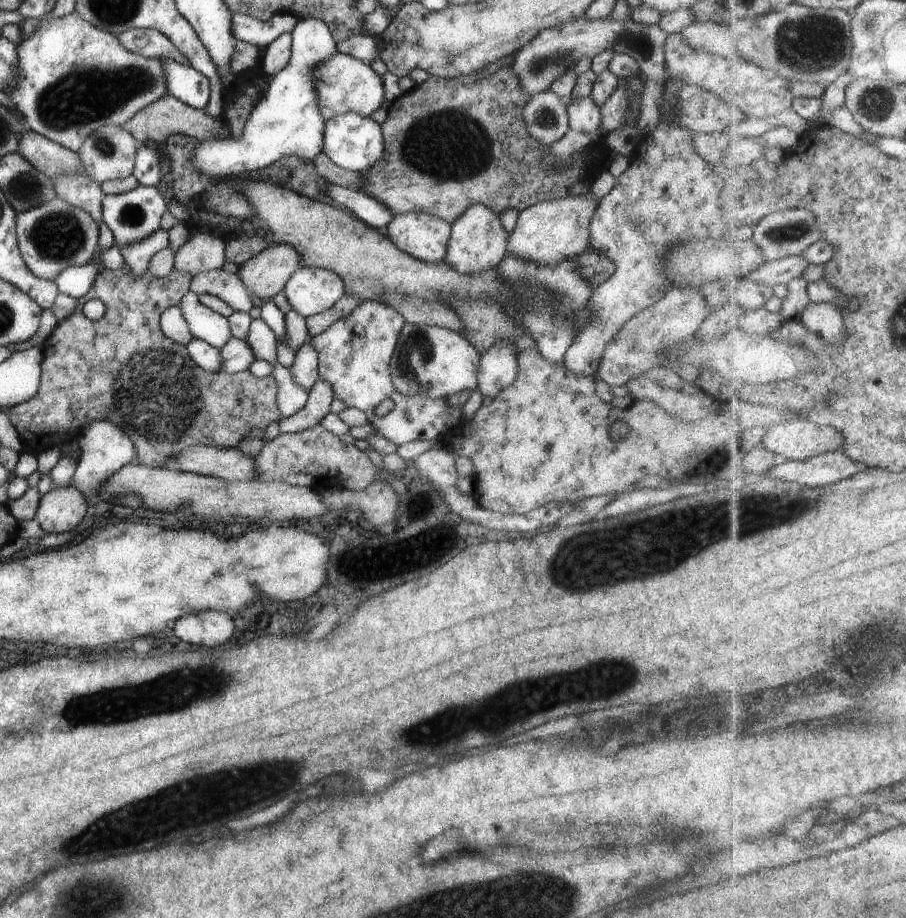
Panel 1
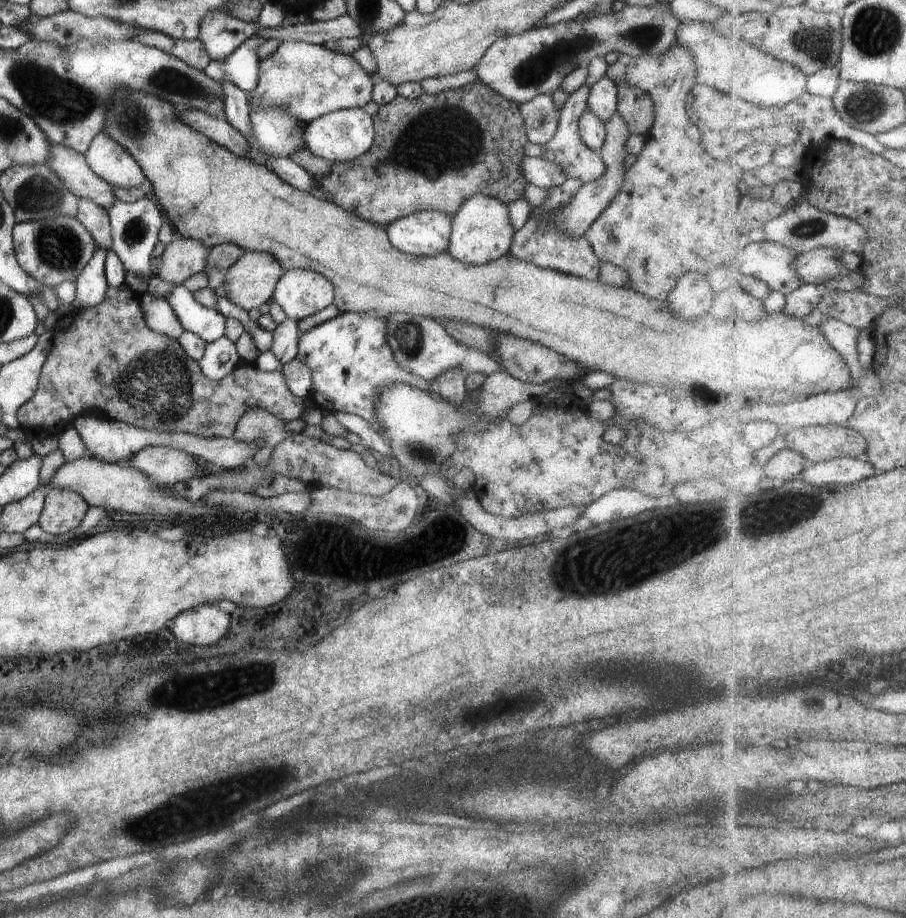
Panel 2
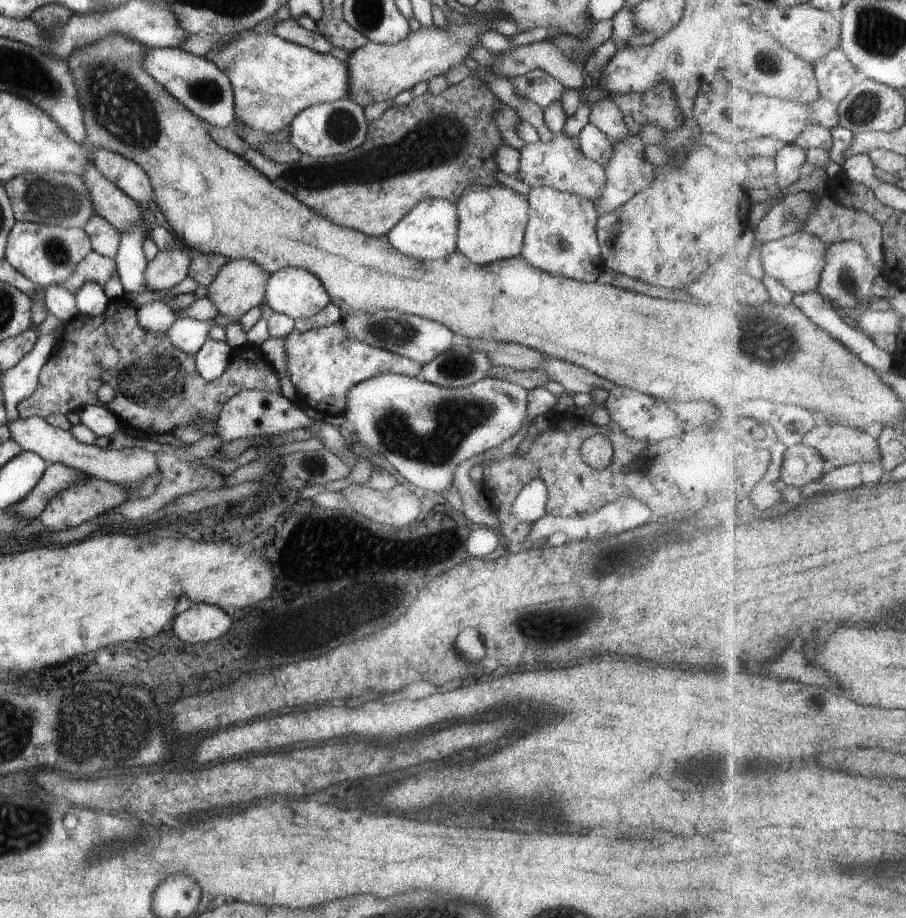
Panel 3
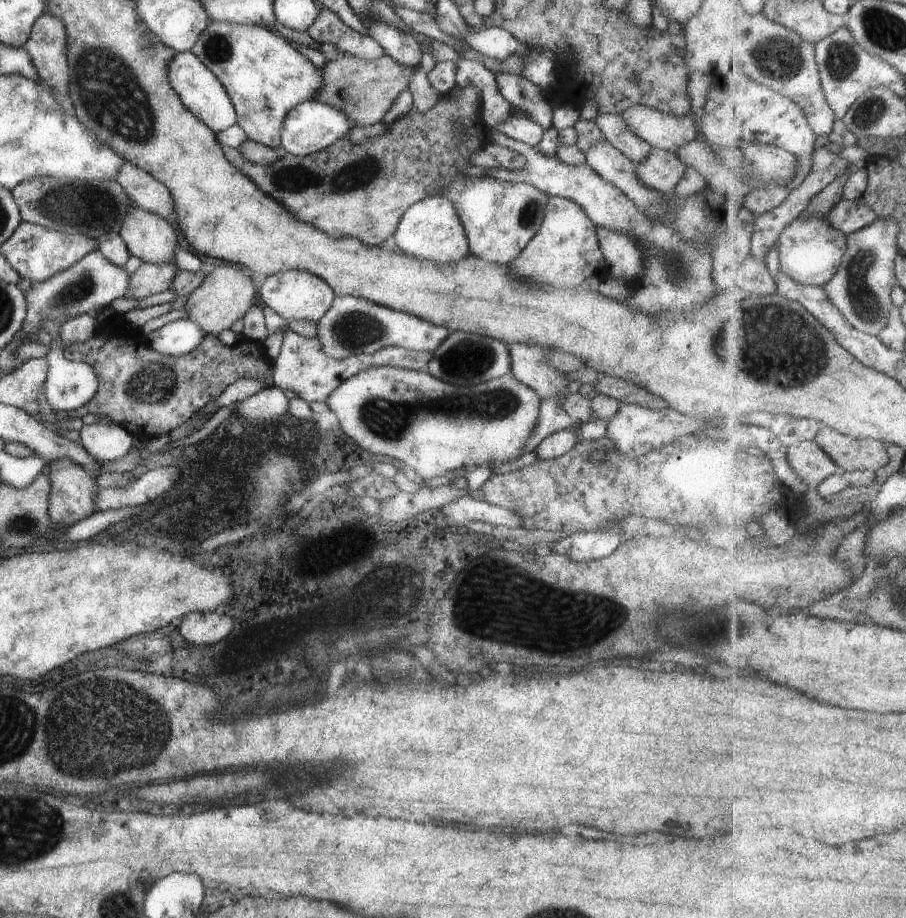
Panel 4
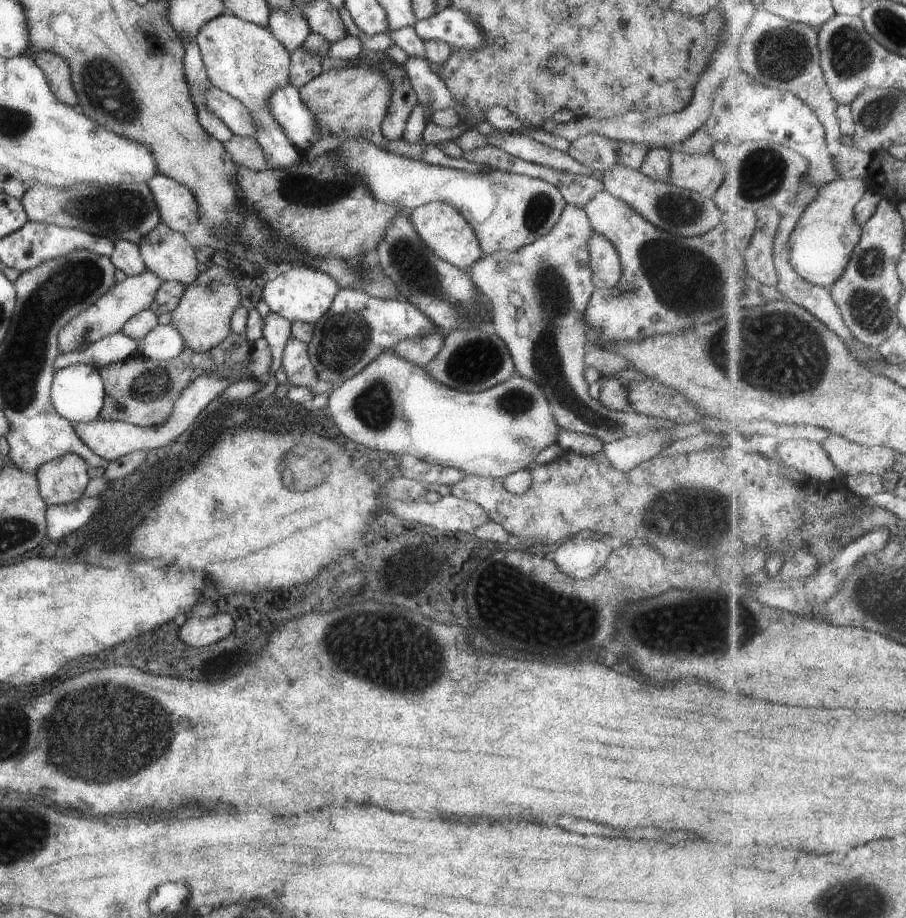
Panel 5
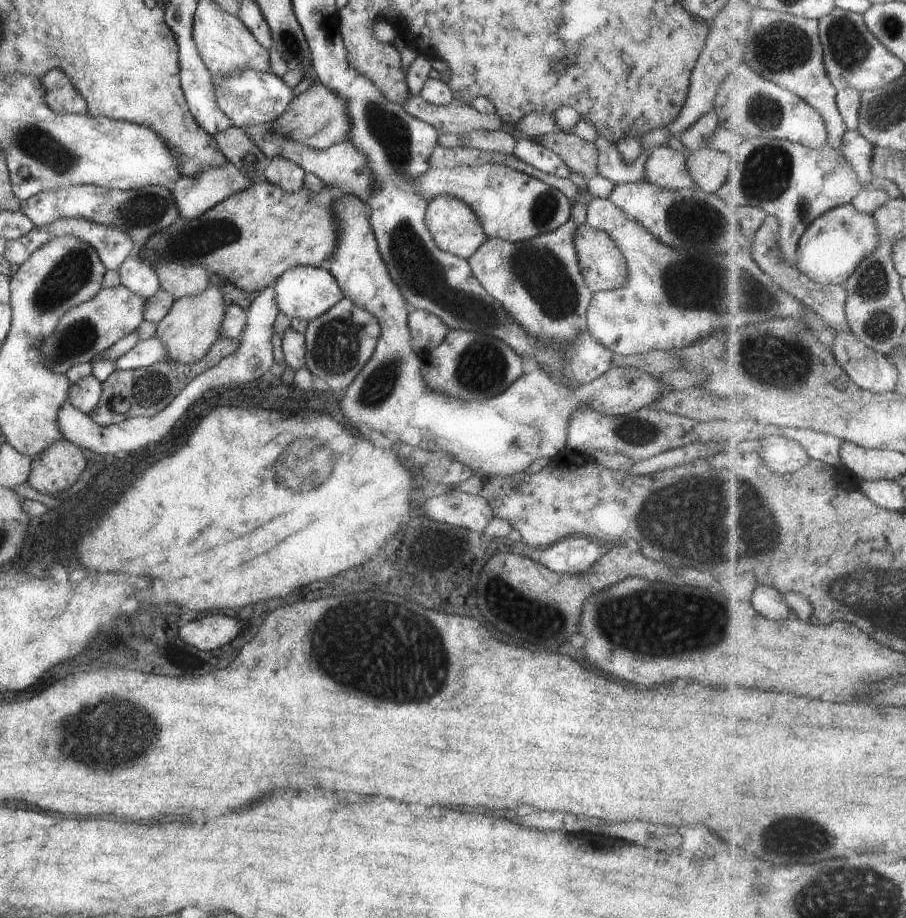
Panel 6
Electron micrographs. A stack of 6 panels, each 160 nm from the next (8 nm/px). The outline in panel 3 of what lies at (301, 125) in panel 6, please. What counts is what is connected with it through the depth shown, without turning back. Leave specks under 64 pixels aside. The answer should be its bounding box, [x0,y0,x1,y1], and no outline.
[344,8,503,108]

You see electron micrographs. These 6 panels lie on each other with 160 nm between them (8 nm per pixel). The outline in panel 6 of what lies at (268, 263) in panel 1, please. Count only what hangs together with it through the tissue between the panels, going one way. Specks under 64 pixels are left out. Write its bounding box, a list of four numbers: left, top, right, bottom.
[154,285,228,363]

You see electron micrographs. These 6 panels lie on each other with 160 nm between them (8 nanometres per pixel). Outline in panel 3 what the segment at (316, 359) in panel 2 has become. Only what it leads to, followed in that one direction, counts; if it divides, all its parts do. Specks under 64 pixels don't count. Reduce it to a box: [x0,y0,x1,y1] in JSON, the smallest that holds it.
[285,321,421,416]

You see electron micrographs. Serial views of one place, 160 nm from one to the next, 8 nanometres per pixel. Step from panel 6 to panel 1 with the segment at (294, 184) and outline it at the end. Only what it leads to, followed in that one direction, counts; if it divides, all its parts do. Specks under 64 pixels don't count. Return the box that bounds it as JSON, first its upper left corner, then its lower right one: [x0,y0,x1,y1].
[312,51,384,121]

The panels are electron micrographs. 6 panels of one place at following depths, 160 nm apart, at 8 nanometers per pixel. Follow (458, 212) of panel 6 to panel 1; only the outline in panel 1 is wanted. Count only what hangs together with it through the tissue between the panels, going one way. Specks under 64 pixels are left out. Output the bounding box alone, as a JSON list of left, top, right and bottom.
[382,211,450,263]

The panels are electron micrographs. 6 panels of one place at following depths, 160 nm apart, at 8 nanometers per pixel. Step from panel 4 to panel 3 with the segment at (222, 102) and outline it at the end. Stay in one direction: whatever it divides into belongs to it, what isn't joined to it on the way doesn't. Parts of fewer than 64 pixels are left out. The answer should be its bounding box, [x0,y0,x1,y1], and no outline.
[141,47,235,128]

